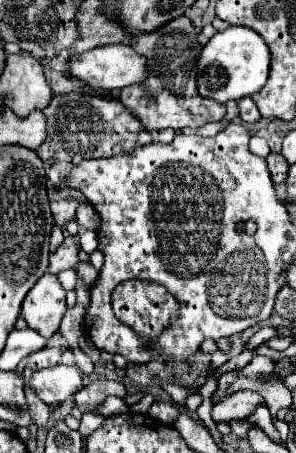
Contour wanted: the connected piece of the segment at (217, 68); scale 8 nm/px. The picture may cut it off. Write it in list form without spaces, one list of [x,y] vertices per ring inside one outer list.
[[[231,26],[225,32],[217,32],[199,54],[197,62],[197,90],[203,98],[225,104],[225,90],[245,90],[241,98],[261,90],[269,76],[269,48],[263,38],[243,26]]]

